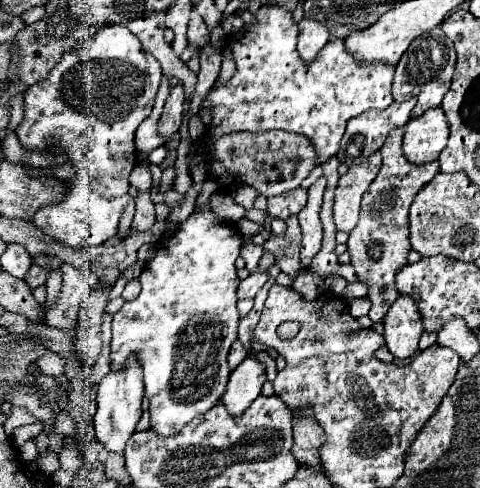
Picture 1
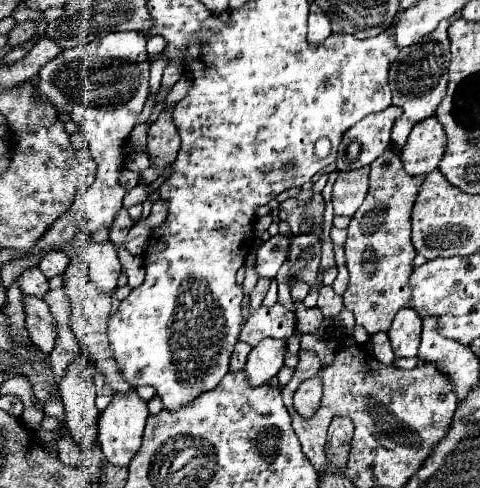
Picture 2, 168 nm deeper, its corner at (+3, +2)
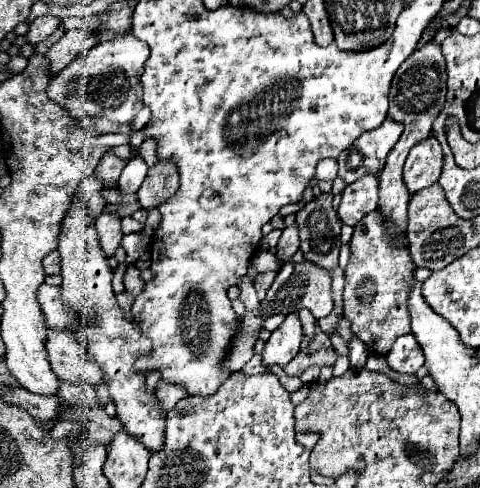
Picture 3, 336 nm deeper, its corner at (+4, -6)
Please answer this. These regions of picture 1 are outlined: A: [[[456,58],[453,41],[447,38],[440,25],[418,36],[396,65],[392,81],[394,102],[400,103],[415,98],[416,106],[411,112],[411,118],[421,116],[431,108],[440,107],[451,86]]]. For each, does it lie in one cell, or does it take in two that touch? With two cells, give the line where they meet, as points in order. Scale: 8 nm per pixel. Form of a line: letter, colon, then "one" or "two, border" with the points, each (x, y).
A: one

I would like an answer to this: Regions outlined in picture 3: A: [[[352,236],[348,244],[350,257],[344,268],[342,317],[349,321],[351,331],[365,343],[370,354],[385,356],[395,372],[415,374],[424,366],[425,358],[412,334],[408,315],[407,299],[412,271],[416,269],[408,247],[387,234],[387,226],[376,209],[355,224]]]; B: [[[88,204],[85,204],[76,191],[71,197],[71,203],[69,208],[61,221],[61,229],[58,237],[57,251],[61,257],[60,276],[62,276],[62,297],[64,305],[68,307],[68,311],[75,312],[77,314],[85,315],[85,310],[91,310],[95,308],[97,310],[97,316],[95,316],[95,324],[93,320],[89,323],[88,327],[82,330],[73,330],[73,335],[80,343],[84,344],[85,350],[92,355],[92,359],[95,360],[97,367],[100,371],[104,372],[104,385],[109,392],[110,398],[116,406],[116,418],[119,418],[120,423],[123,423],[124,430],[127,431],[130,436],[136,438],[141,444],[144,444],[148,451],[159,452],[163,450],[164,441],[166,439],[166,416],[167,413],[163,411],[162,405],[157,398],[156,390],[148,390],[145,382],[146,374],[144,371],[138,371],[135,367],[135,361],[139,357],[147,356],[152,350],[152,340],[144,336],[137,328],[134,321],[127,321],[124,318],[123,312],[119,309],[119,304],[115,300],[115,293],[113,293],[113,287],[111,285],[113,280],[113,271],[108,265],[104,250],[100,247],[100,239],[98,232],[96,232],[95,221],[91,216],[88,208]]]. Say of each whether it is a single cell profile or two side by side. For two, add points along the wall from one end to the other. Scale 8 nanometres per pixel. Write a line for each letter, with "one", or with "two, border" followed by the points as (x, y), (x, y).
A: two, border (411, 333), (401, 335), (392, 344), (386, 356)
B: one

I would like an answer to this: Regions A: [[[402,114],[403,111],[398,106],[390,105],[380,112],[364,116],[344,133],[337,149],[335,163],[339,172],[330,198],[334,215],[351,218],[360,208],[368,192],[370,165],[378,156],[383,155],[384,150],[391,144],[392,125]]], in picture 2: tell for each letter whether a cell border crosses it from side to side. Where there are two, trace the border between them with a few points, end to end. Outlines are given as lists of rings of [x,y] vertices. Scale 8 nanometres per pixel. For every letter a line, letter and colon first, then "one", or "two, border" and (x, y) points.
A: two, border (369, 167), (363, 165), (359, 168), (339, 171)

